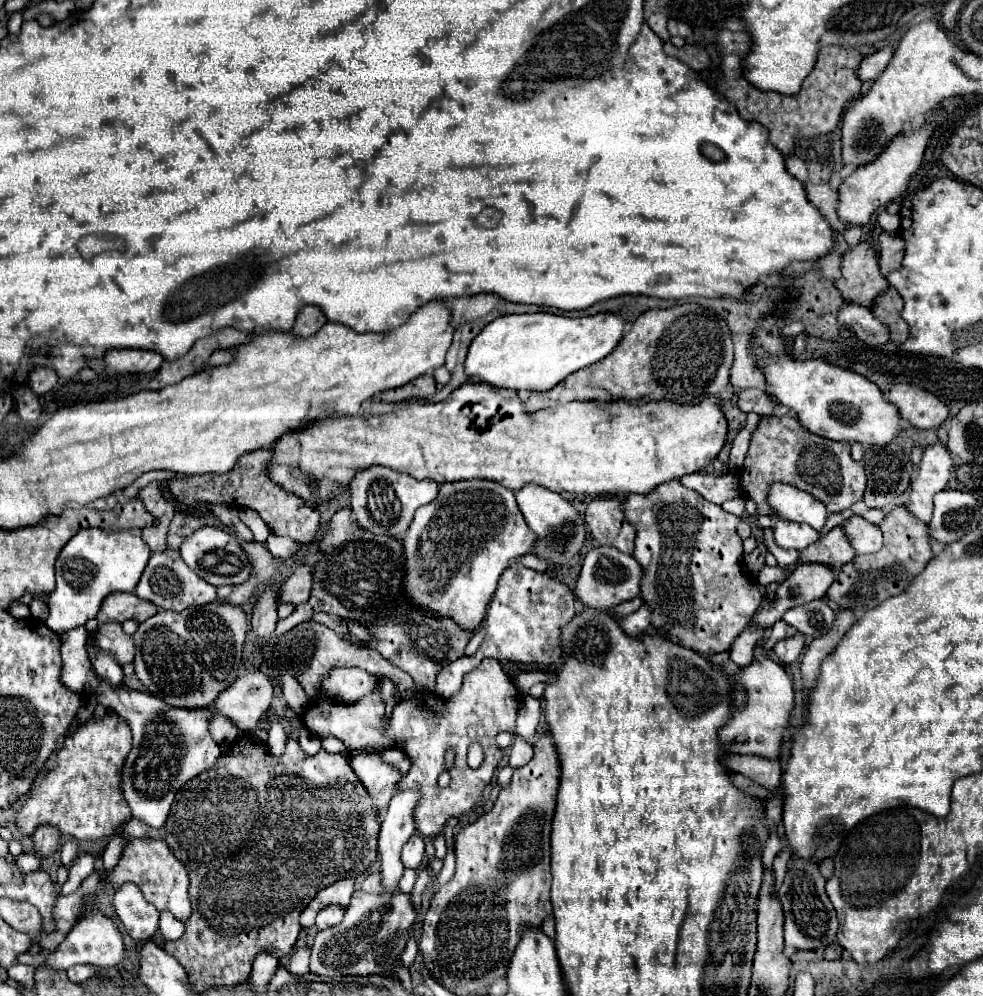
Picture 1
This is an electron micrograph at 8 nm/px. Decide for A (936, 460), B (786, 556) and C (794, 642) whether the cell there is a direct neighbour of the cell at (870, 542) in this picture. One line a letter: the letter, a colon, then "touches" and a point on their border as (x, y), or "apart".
A: apart
B: apart
C: apart

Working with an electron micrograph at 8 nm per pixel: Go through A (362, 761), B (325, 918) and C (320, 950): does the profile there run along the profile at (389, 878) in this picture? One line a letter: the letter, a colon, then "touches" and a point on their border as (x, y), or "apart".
A: touches (389, 801)
B: apart
C: touches (390, 894)

